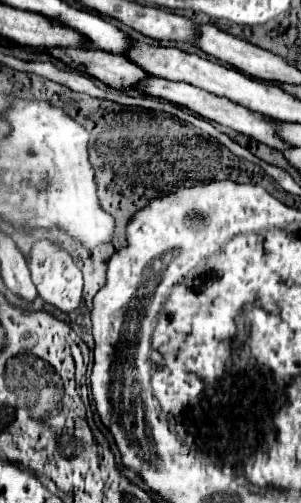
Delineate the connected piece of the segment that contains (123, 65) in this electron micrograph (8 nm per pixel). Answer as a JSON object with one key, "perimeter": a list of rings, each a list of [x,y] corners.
{"perimeter":[[[50,48],[46,50],[54,58],[60,58],[70,68],[94,76],[110,88],[134,90],[138,78],[148,78],[140,66],[130,62],[126,56],[106,54],[102,50],[78,50],[78,48]]]}

